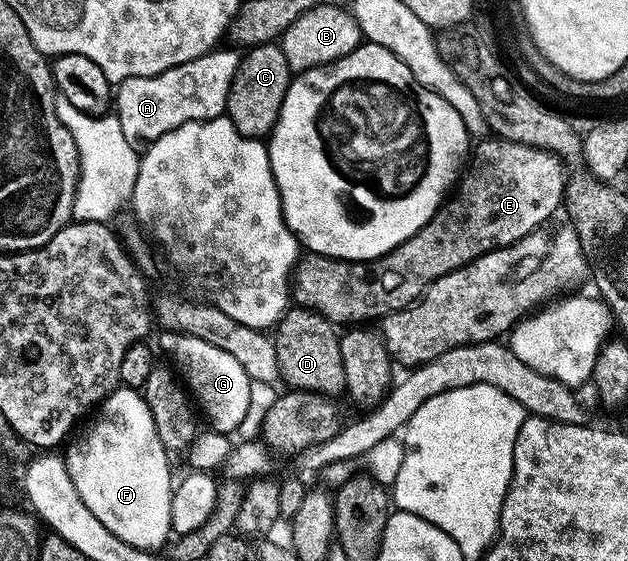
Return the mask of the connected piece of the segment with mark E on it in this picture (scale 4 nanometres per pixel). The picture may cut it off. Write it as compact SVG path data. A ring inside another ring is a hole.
M496 136L488 137L486 140L474 147L473 157L469 162L469 169L462 175L461 181L457 186L457 193L448 201L446 204L440 206L439 211L435 214L435 218L428 226L421 228L421 232L417 232L417 236L413 236L405 244L401 244L393 252L389 252L384 258L378 258L375 262L370 263L369 270L371 270L371 276L367 279L368 270L364 265L360 263L340 262L336 259L325 257L321 254L307 254L300 259L299 265L296 267L296 272L293 276L292 285L292 299L294 303L304 310L314 310L321 316L325 316L326 319L330 320L331 323L336 326L355 326L363 324L365 320L376 320L380 321L391 314L396 314L397 311L405 310L412 303L416 302L417 299L423 295L426 290L430 288L437 280L441 280L445 276L449 276L453 272L457 272L461 268L465 268L470 262L475 261L477 258L483 258L487 254L492 254L493 251L498 250L504 246L515 246L522 238L527 238L531 234L535 233L536 230L546 227L547 221L554 216L555 213L560 212L561 207L565 202L565 195L567 193L567 179L569 174L564 167L562 159L557 157L555 154L551 154L549 151L538 150L536 147L529 147L523 143L511 143L503 141L502 138Z

